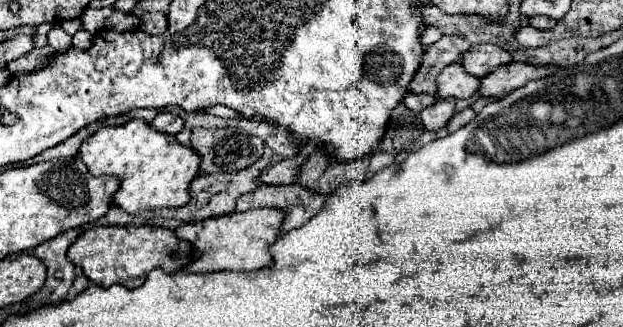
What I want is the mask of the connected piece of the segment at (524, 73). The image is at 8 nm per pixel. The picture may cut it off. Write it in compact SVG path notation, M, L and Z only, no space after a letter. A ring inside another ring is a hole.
M510 62L506 66L498 66L498 70L480 78L478 94L488 98L504 98L512 90L522 88L530 80L546 78L554 72L554 66L530 66L522 62Z

